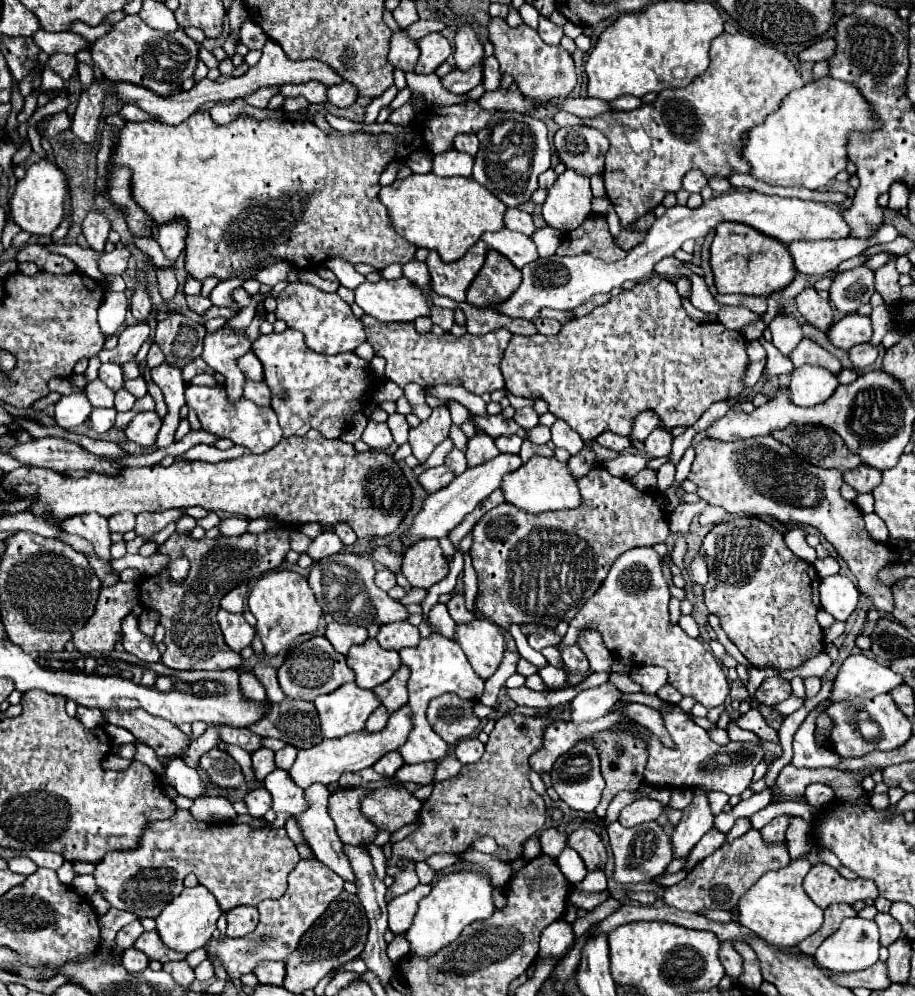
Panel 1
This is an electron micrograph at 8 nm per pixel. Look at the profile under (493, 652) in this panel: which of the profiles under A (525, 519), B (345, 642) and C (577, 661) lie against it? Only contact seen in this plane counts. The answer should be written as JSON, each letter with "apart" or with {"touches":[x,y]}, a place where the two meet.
{"A":{"touches":[493,622]},"B":"apart","C":"apart"}

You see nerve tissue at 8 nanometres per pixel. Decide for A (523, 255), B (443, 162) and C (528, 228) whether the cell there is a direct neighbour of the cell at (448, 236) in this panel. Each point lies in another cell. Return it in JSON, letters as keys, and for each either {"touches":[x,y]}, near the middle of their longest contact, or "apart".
{"A":{"touches":[491,231]},"B":{"touches":[450,176]},"C":{"touches":[503,217]}}

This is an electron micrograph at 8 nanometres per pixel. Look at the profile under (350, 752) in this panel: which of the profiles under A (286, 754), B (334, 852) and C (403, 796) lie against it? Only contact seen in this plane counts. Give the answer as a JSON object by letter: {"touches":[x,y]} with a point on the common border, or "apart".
{"A":{"touches":[293,761]},"B":{"touches":[315,782]},"C":"apart"}

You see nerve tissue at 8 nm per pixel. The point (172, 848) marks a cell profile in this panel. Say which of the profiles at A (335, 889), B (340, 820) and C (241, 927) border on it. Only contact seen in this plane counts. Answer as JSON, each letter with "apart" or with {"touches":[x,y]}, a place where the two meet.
{"A":{"touches":[286,885]},"B":"apart","C":{"touches":[241,905]}}

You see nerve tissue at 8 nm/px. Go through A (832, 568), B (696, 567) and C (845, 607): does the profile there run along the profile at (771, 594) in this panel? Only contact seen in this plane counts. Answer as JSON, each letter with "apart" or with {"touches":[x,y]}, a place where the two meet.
{"A":{"touches":[816,571]},"B":{"touches":[707,566]},"C":{"touches":[819,595]}}

